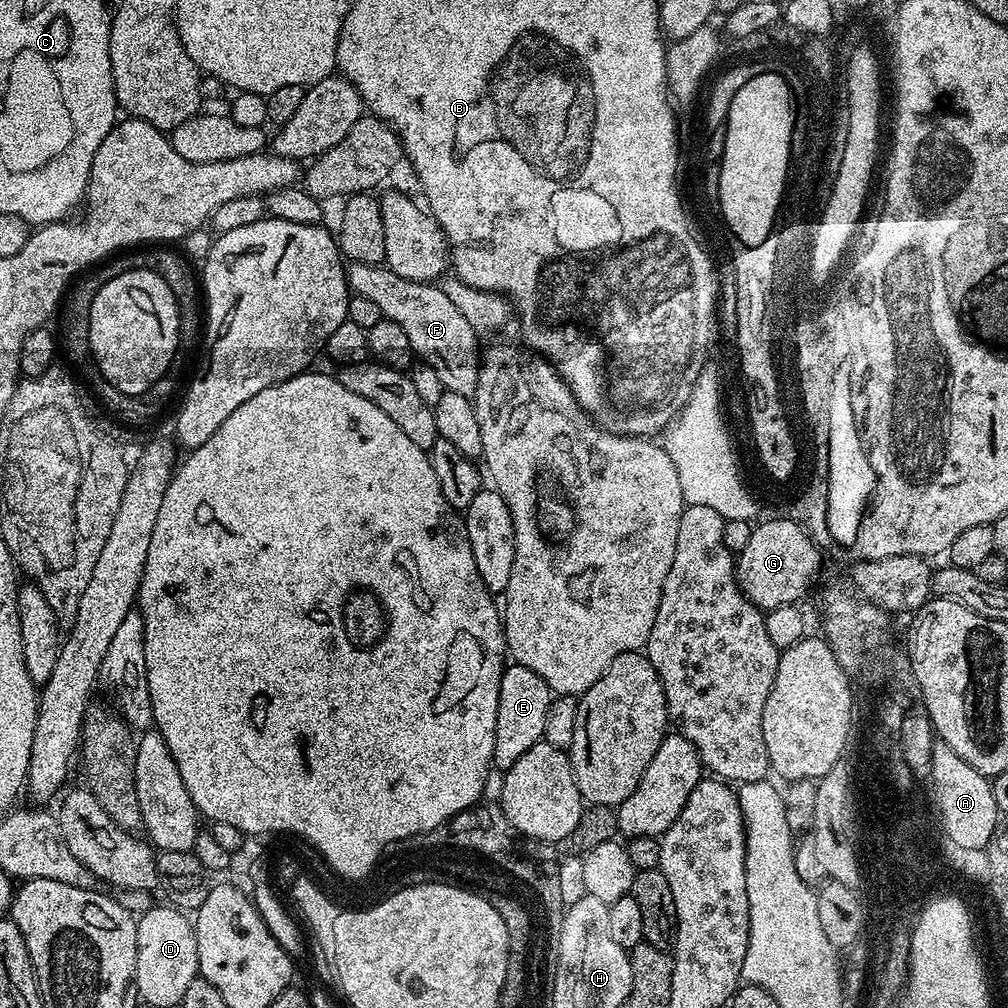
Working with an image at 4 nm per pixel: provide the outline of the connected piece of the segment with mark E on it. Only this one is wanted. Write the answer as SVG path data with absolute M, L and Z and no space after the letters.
M512 662L505 667L502 682L498 690L498 722L496 723L496 745L492 763L497 769L506 770L530 750L530 746L541 743L546 730L546 713L550 711L550 702L554 693L548 689L546 682L526 670L526 666Z

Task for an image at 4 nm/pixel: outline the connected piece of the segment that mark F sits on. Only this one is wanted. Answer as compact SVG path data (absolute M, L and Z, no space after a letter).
M352 262L346 271L349 289L357 296L371 298L383 310L384 319L398 322L398 326L406 330L413 353L438 373L447 391L475 397L482 363L480 340L462 311L450 302L440 286L407 280L394 274L387 266L375 264Z

